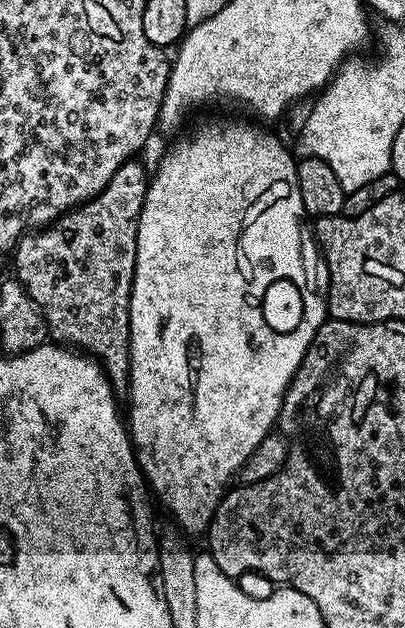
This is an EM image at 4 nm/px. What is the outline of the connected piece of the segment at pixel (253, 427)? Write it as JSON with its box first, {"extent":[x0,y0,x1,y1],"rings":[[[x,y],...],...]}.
{"extent":[127,120,327,529],"rings":[[[217,120],[214,124],[201,124],[194,130],[190,136],[185,136],[182,140],[177,140],[165,152],[165,157],[161,160],[161,165],[157,168],[157,176],[150,179],[149,189],[143,202],[143,210],[139,214],[139,230],[137,231],[137,257],[135,258],[135,270],[133,271],[133,289],[129,295],[129,357],[131,366],[129,367],[129,390],[127,399],[130,400],[129,414],[127,410],[127,427],[129,435],[133,441],[133,446],[137,454],[137,464],[141,467],[141,472],[145,476],[146,485],[165,503],[165,508],[182,524],[180,527],[201,528],[204,529],[213,511],[217,509],[217,502],[221,499],[223,493],[230,487],[231,481],[236,477],[237,471],[243,466],[243,462],[253,453],[263,442],[263,438],[274,431],[277,415],[281,412],[281,399],[285,397],[285,391],[289,388],[289,383],[293,380],[293,375],[299,370],[315,334],[320,330],[321,325],[327,319],[327,296],[323,291],[323,280],[317,277],[317,268],[319,272],[319,248],[315,243],[314,233],[305,223],[305,207],[303,198],[299,198],[299,182],[297,181],[297,160],[294,153],[285,149],[285,144],[277,136],[272,136],[269,132],[264,132],[256,123],[244,124],[241,120]]]}

